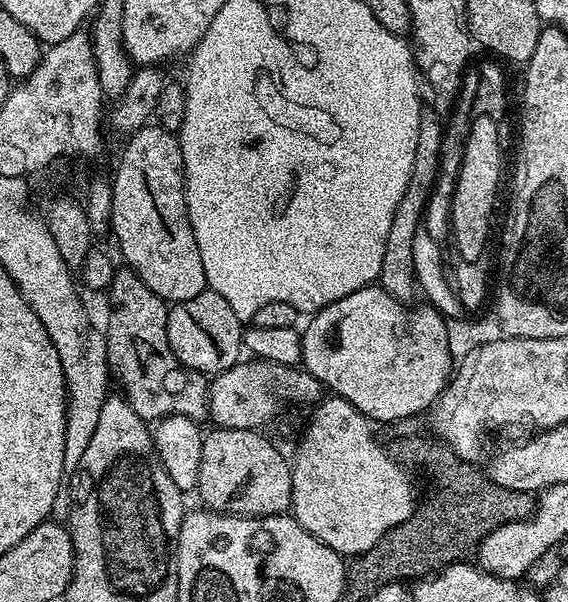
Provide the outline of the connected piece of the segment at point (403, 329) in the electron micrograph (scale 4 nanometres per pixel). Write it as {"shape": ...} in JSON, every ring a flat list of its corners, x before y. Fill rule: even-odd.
{"shape":[[377,284,365,285,344,299,336,299,328,307,309,318,302,335,302,365,331,394,352,403,371,422,402,421,405,417,425,414,446,389,452,376,452,354,449,349,447,318,429,304,409,313,399,298]]}

